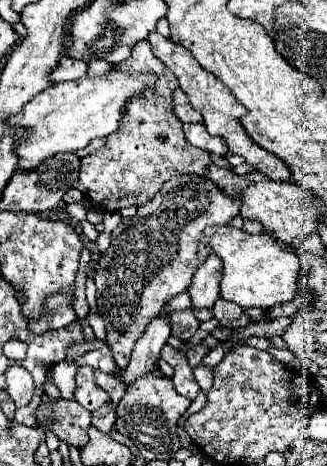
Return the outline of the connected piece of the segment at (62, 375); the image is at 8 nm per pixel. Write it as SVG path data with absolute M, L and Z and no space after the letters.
M74 360L54 364L54 368L52 368L52 382L58 386L60 396L72 398L74 388L76 388L76 382L74 382L76 370L78 370L78 364Z

